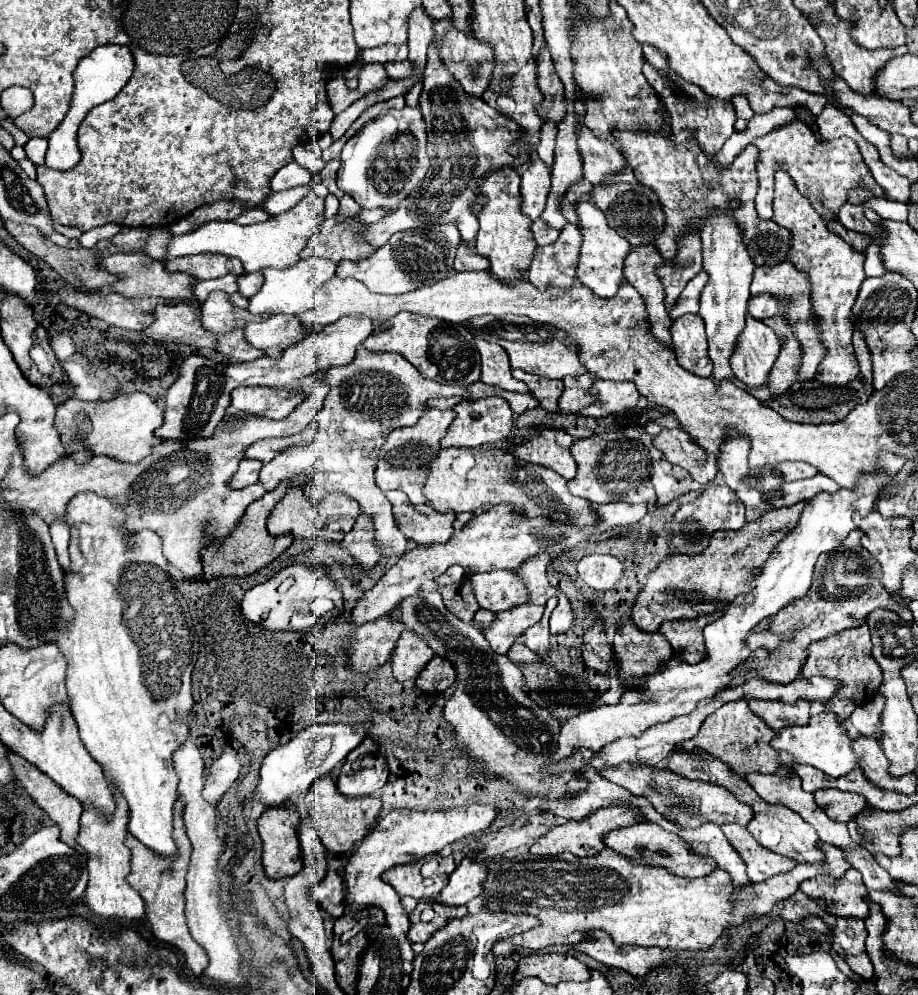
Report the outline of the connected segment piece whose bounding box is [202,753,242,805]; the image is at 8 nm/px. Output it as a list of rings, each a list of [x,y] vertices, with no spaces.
[[[222,753],[208,769],[208,777],[202,791],[204,799],[216,805],[222,799],[222,795],[230,789],[230,785],[240,777],[240,771],[242,771],[240,761],[230,753]]]

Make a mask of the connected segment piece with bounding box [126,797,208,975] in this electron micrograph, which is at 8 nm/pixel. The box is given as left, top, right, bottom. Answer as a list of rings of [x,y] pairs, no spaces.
[[[178,797],[176,807],[174,807],[174,833],[172,833],[172,837],[176,839],[176,847],[178,847],[176,859],[160,859],[160,855],[152,855],[148,847],[144,847],[138,839],[132,839],[132,835],[126,831],[126,847],[132,853],[132,871],[128,875],[128,883],[142,895],[146,903],[146,917],[152,925],[152,933],[160,941],[166,941],[178,947],[184,953],[186,965],[194,971],[194,975],[202,975],[202,971],[208,967],[208,955],[192,939],[188,925],[186,925],[186,917],[184,917],[184,889],[186,889],[186,871],[188,871],[192,845],[188,843],[188,835],[184,831],[182,811],[184,811],[184,799]]]

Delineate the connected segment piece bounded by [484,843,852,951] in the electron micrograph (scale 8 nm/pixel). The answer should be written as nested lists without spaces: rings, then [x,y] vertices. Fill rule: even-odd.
[[[818,843],[818,847],[824,855],[822,861],[798,863],[788,873],[774,875],[762,883],[744,885],[736,895],[736,903],[730,903],[734,885],[730,875],[722,869],[706,877],[684,879],[660,867],[630,863],[608,847],[594,857],[576,857],[570,853],[534,857],[530,851],[516,851],[508,861],[492,865],[488,881],[484,883],[484,907],[538,917],[538,927],[512,941],[532,951],[548,945],[576,945],[584,939],[592,939],[586,933],[594,929],[606,931],[618,947],[656,945],[676,951],[704,951],[712,947],[730,925],[742,925],[744,921],[770,913],[780,901],[792,897],[804,879],[816,875],[842,877],[852,867],[838,847],[828,843]]]

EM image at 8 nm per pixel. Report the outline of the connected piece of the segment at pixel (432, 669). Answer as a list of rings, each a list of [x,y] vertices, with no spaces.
[[[434,657],[434,659],[426,665],[426,669],[418,675],[416,685],[418,685],[420,689],[436,695],[436,693],[446,691],[454,681],[456,681],[456,671],[454,671],[452,663],[448,663],[448,659]]]

